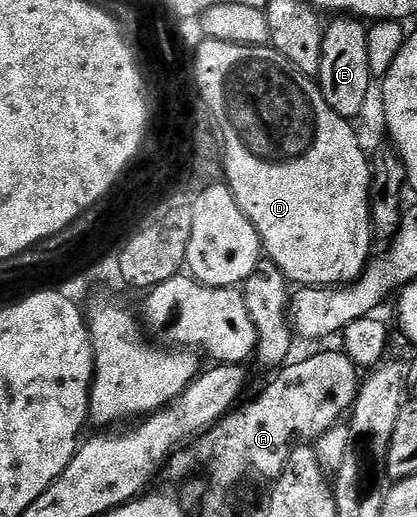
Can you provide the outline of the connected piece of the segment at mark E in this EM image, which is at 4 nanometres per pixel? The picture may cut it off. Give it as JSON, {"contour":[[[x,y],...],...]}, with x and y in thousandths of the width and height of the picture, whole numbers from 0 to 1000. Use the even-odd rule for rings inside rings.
{"contour":[[[803,37],[791,50],[782,50],[775,66],[775,112],[770,114],[767,141],[760,151],[765,174],[775,178],[779,199],[808,222],[835,230],[854,230],[871,219],[871,209],[880,203],[880,186],[890,180],[894,151],[885,137],[885,83],[880,81],[882,50],[861,37]]]}

